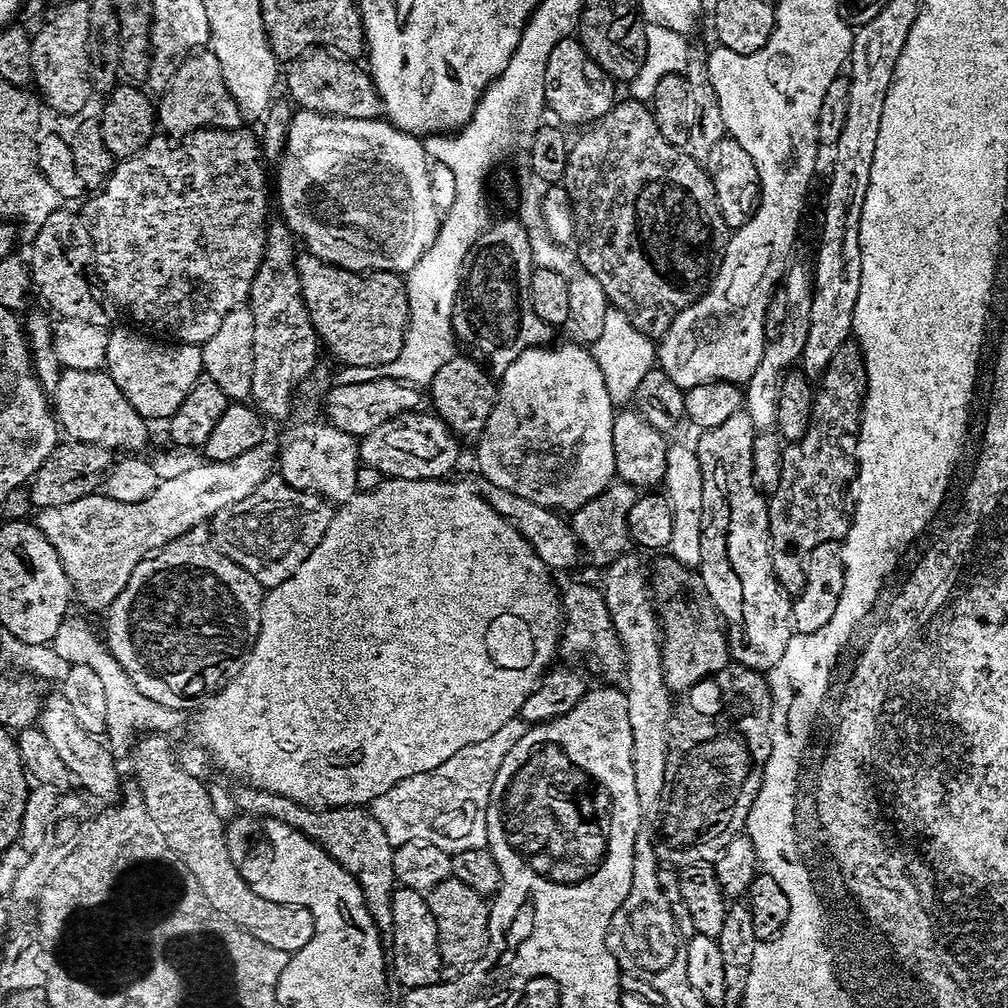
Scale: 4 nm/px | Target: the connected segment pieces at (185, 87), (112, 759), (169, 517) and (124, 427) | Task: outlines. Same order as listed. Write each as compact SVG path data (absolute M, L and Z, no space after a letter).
M200 50L182 62L178 74L158 100L158 124L169 137L183 138L199 128L239 128L242 117L211 50Z
M52 690L49 696L47 693L43 697L38 726L54 746L58 758L66 762L66 770L70 770L73 781L77 785L81 784L89 797L92 795L96 800L108 800L107 802L115 801L119 797L116 796L120 792L120 772L116 769L118 760L101 737L90 734L90 730L80 725L78 717L70 711L70 702L66 702L59 690Z
M265 442L254 446L254 450L246 450L237 460L203 463L169 480L161 479L154 494L142 498L142 502L118 502L103 494L93 494L78 498L78 502L66 502L66 506L42 508L35 513L36 528L46 534L64 563L71 591L82 607L103 613L122 594L138 562L165 548L195 524L211 521L218 510L250 498L264 479L273 475L278 448Z
M63 369L54 389L54 415L63 435L73 440L97 444L103 448L113 449L120 454L143 453L143 448L148 444L149 421L140 416L138 410L134 410L134 406L130 406L126 394L122 394L122 390L118 390L114 378L110 378L107 371L104 370L94 372L92 370Z

